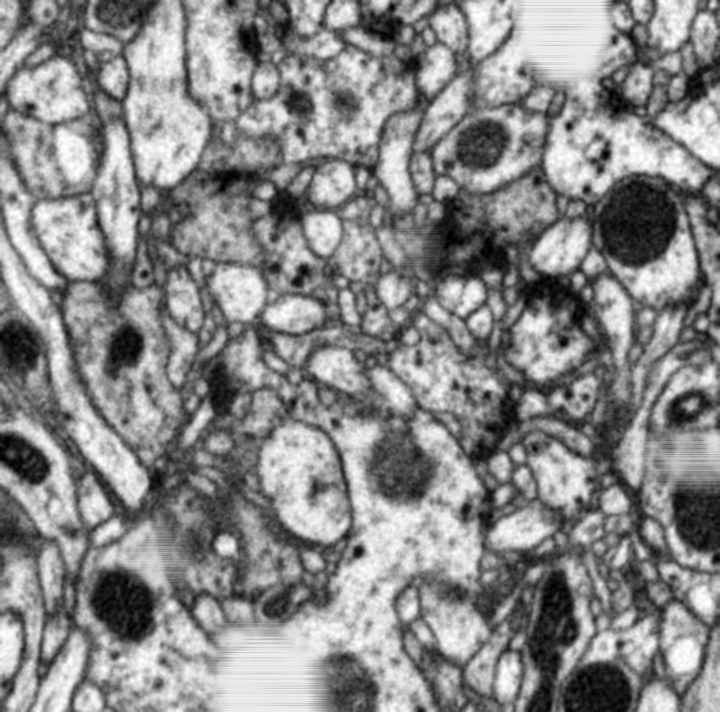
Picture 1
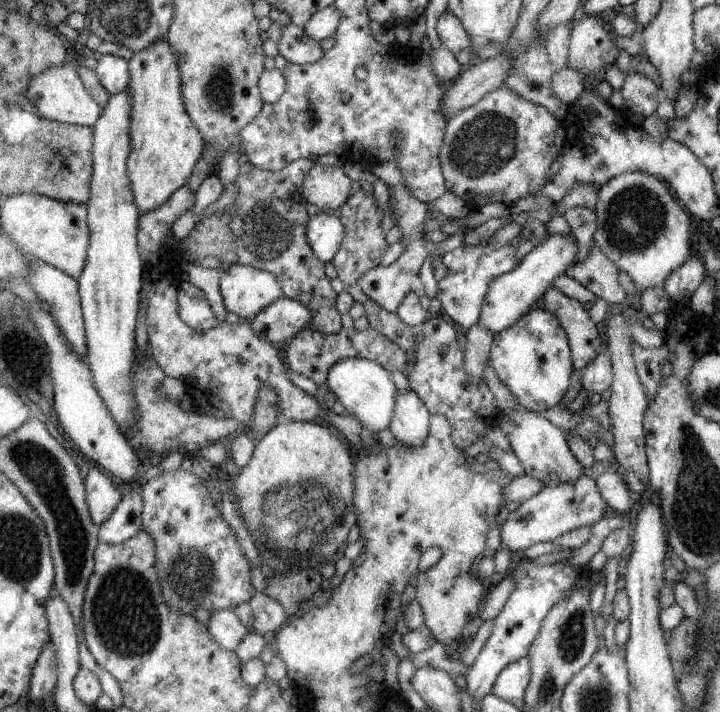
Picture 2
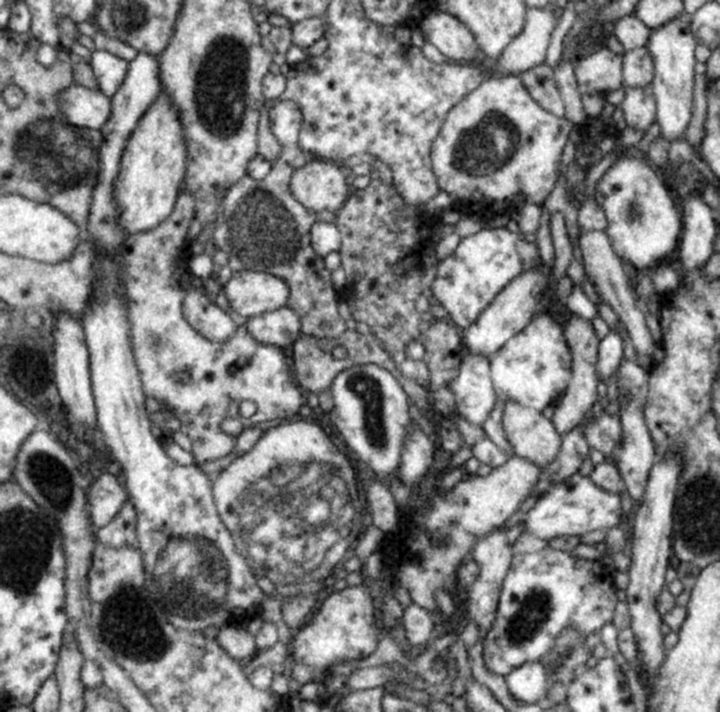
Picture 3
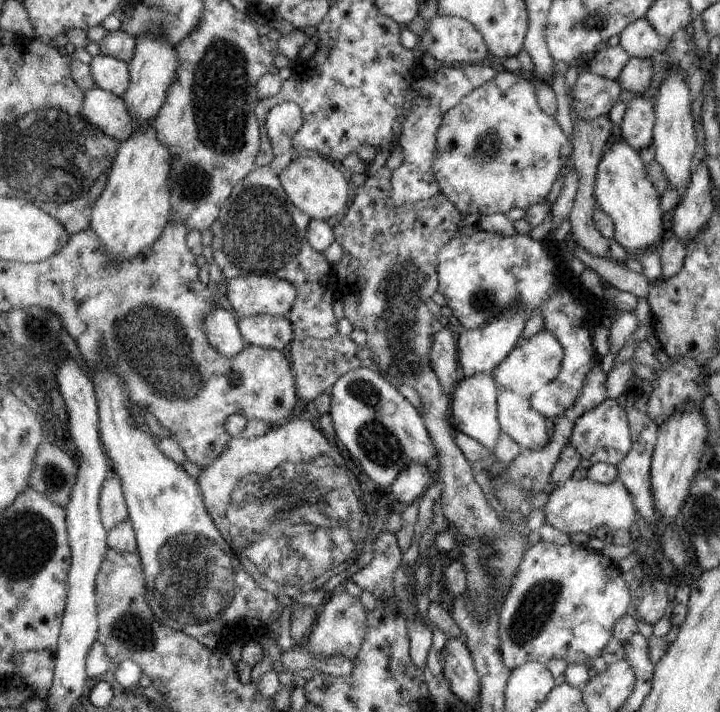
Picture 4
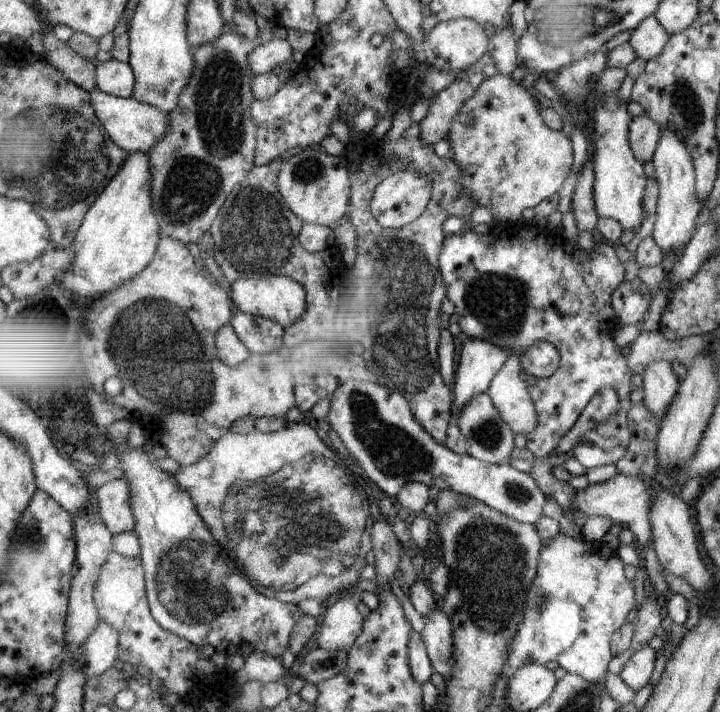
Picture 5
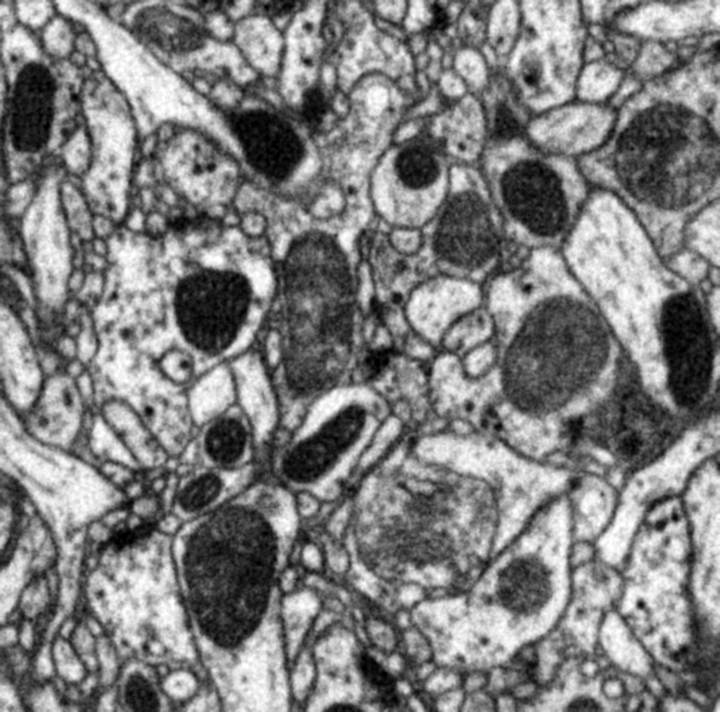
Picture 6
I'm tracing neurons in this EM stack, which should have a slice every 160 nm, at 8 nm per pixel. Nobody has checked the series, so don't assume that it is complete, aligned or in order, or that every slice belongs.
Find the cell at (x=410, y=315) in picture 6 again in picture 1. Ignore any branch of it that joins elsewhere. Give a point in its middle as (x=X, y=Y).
(x=242, y=292)

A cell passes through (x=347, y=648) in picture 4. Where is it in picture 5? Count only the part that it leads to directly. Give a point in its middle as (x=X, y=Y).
(x=344, y=624)

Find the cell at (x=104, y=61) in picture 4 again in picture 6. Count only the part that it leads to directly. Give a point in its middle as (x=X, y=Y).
(x=595, y=82)

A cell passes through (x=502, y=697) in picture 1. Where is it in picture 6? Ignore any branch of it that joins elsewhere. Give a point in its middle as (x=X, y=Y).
(x=180, y=686)

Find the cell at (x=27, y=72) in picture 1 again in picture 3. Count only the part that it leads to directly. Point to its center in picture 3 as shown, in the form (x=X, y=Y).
(x=92, y=109)

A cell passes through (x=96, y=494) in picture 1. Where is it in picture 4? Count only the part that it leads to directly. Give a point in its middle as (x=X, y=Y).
(x=114, y=508)

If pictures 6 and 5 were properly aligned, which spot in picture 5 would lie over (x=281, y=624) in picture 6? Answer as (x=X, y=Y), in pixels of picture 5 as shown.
(x=438, y=624)

